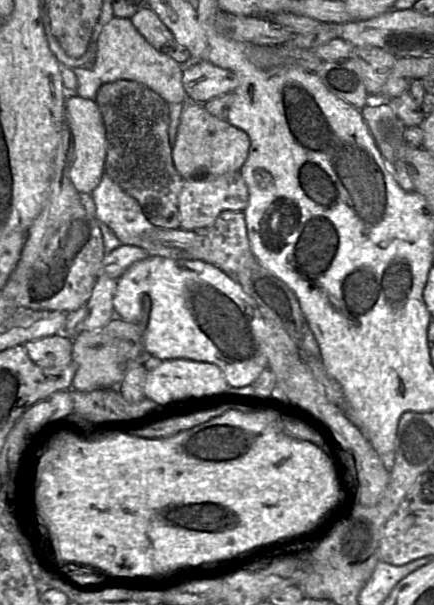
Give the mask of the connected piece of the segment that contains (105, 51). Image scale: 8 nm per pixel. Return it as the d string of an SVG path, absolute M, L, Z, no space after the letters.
M114 16L103 27L97 40L96 61L92 71L102 83L117 80L142 83L158 93L168 104L184 104L187 100L182 82L182 65L149 44L135 28L130 18Z

